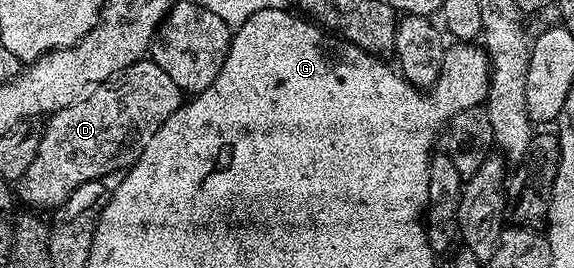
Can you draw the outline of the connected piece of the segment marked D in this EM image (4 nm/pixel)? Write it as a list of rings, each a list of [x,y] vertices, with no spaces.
[[[153,61],[134,63],[122,72],[120,77],[105,85],[95,86],[81,101],[55,111],[45,120],[40,149],[36,151],[36,161],[28,165],[28,173],[24,173],[24,177],[17,184],[17,198],[21,202],[23,199],[30,209],[57,209],[66,202],[72,192],[80,189],[80,185],[93,179],[102,179],[106,175],[125,172],[137,161],[140,153],[144,153],[144,145],[152,141],[160,125],[164,125],[164,121],[168,121],[168,117],[172,117],[172,113],[176,113],[176,109],[181,107],[183,102],[184,92],[164,73],[160,65]]]

